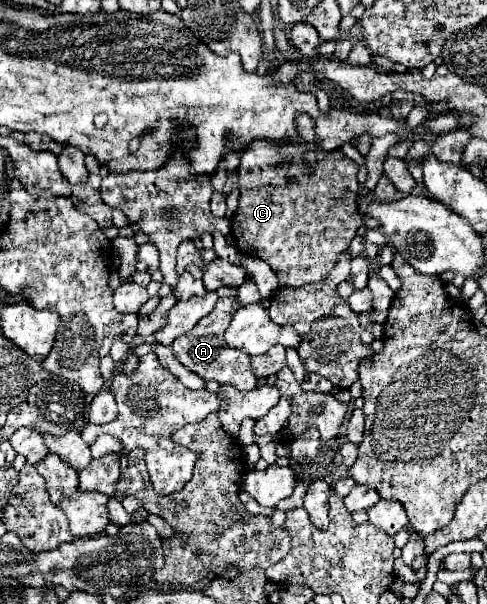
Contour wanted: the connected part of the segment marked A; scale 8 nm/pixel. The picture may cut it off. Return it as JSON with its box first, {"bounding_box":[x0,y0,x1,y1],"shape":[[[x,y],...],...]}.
{"bounding_box":[172,297,258,391],"shape":[[[232,297],[218,299],[214,311],[208,317],[200,319],[198,325],[192,329],[192,333],[186,333],[184,337],[178,337],[172,343],[172,351],[184,367],[188,367],[192,373],[200,375],[202,379],[214,379],[218,383],[234,385],[240,391],[250,391],[250,389],[256,389],[256,385],[258,385],[258,377],[252,373],[250,355],[240,349],[228,347],[224,341],[224,331],[228,329],[230,321],[232,321],[234,305],[236,305],[236,299],[232,299]]]}

